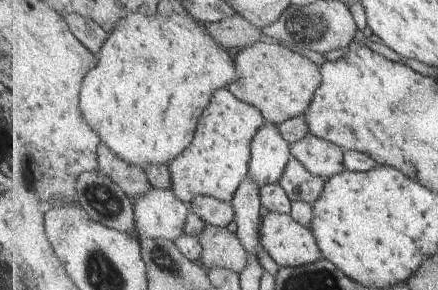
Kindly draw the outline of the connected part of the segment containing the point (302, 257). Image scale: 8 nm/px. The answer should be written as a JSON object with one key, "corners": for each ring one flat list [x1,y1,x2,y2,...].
{"corners":[[267,212,260,227,262,247,280,266,304,266,324,255,311,228,297,223,291,214]]}

